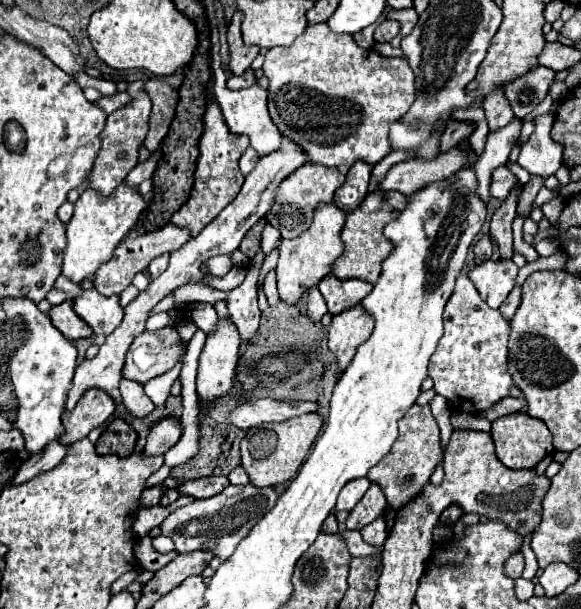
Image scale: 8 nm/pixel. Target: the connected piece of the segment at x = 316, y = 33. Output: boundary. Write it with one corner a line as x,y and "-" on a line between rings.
326,22
308,26
292,46
270,48
262,70
270,80
268,110
276,128
298,146
304,142
310,162
328,168
336,166
338,170
344,170
344,174
356,160
378,164
386,154
390,154
390,124
408,112
408,106
416,94
412,70
406,58
386,58
372,48
362,48
356,44
352,34
332,32

